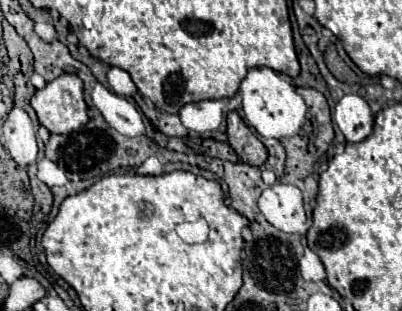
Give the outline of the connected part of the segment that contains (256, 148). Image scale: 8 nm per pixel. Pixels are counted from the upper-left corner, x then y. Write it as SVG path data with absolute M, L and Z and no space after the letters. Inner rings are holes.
M230 111L226 115L228 123L228 143L234 147L238 157L248 165L262 165L268 159L268 149L264 143L248 129L248 125L240 119L236 111Z

